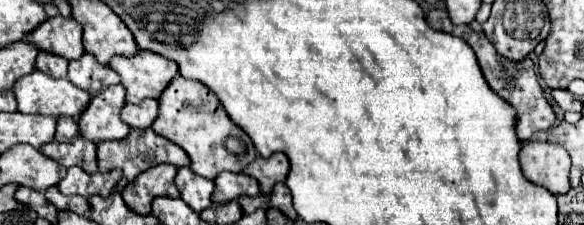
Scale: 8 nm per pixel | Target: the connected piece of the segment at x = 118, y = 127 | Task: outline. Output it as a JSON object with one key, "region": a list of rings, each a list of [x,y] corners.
{"region":[[[121,84],[109,86],[91,98],[85,114],[79,118],[79,132],[85,140],[121,140],[127,138],[129,126],[119,118],[121,108],[125,106],[125,88]]]}

